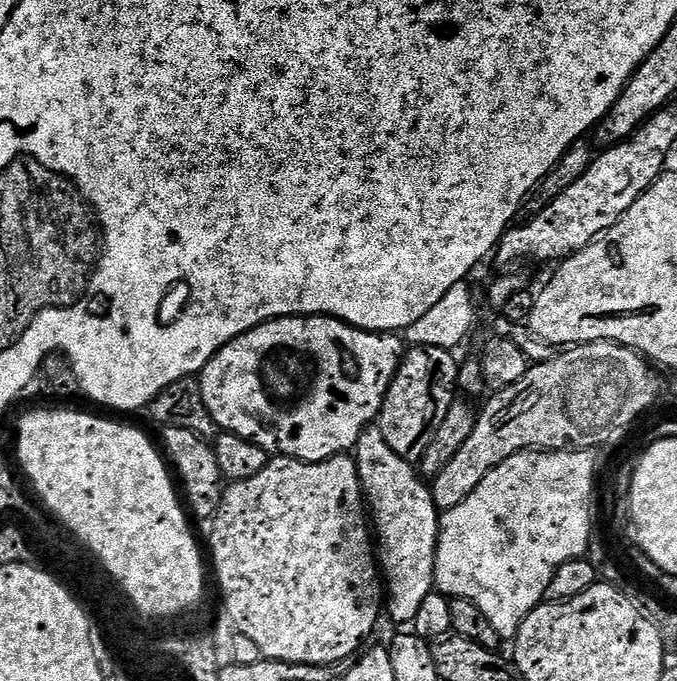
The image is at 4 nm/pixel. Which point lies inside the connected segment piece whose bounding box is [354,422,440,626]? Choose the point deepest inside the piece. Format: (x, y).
(405, 518)

